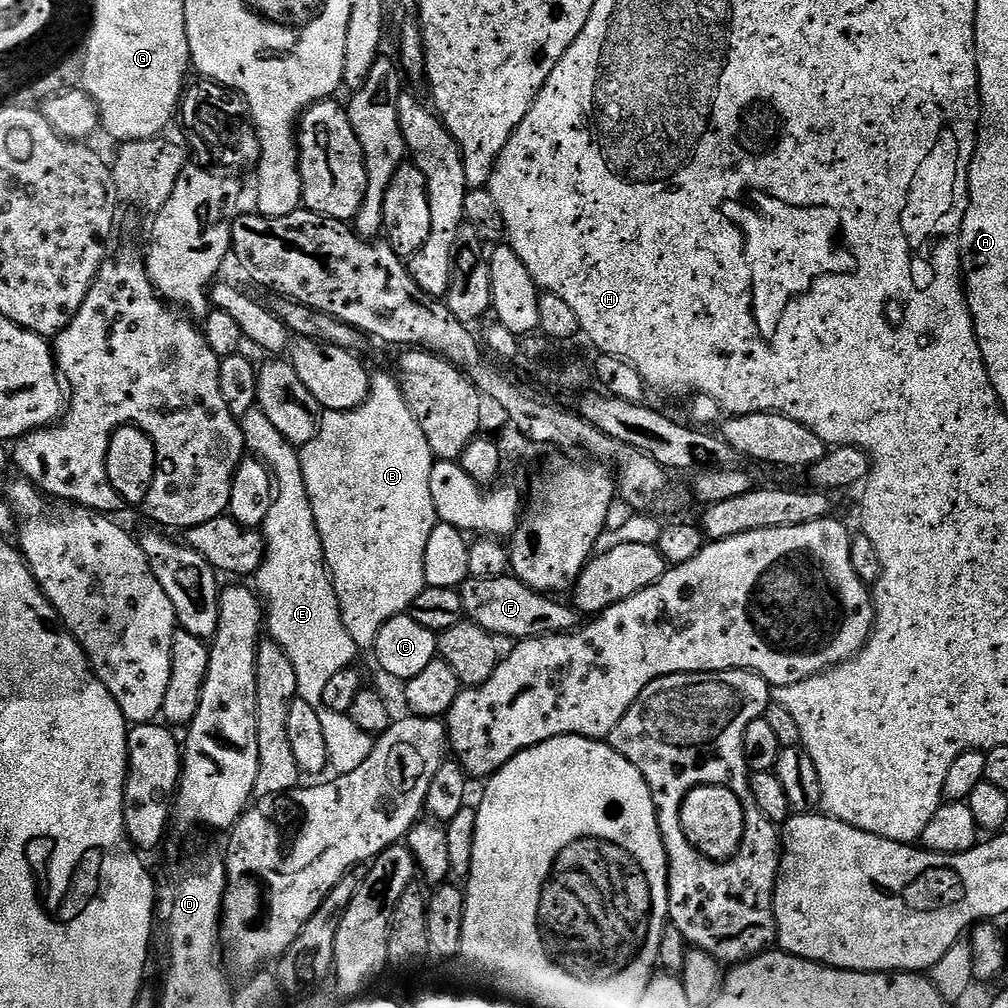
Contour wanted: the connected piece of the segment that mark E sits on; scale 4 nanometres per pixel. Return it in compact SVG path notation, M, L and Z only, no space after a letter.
M258 406L242 417L240 429L245 449L268 465L274 485L270 514L266 514L262 525L266 545L264 561L254 577L255 587L266 601L266 632L275 644L286 650L290 662L294 662L294 674L298 674L297 697L320 708L326 682L338 670L357 663L358 649L342 622L332 575L324 562L322 538L314 522L314 510L310 510L297 445L286 442Z

